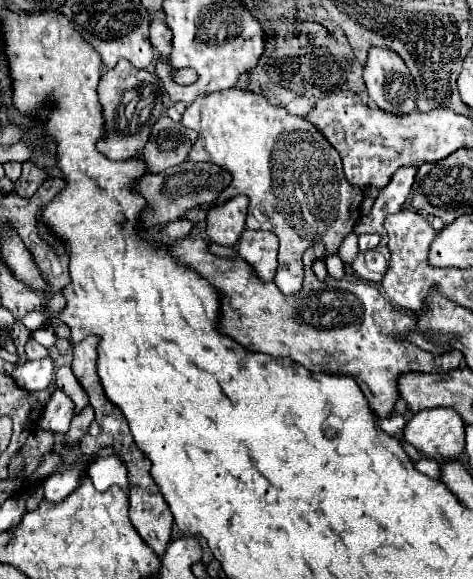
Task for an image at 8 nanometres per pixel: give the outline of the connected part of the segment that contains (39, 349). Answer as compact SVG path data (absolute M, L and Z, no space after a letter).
M30 337L28 343L26 343L26 355L28 355L28 359L42 359L42 357L48 355L48 351L46 351L46 347L38 345L38 343Z

